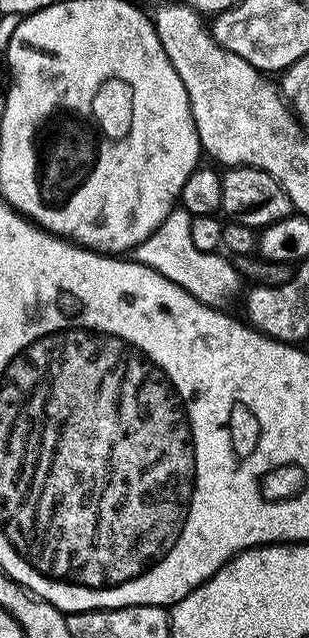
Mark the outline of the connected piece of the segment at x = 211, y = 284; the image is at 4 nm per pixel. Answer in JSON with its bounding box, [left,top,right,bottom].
[135,210,241,305]

